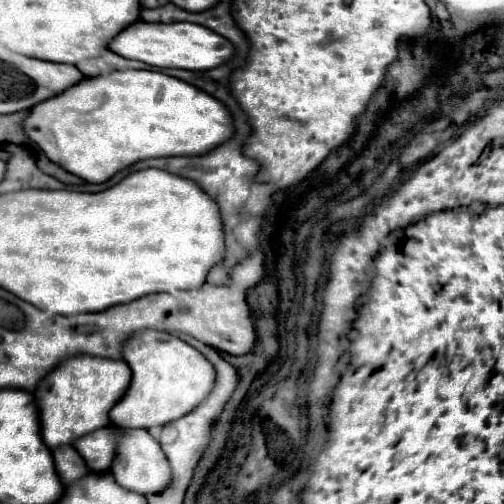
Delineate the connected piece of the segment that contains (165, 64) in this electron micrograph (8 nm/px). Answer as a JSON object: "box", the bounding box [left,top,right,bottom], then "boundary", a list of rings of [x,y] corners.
{"box":[109,20,233,70],"boundary":[[[137,20],[125,30],[121,30],[109,42],[109,48],[123,58],[139,60],[155,68],[183,68],[183,70],[211,70],[211,68],[221,66],[233,56],[233,46],[231,42],[227,42],[227,38],[193,22],[153,24],[153,22]]]}

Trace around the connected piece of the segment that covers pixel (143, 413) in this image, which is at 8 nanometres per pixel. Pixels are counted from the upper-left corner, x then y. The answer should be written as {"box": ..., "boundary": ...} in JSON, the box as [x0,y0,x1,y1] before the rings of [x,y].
{"box":[109,330,215,428],"boundary":[[[137,330],[123,342],[123,360],[131,368],[131,384],[109,410],[109,420],[119,428],[163,426],[193,410],[215,384],[215,370],[193,346],[159,330]]]}

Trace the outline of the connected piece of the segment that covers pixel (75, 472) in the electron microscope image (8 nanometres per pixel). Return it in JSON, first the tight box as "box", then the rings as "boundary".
{"box":[51,446,89,484],"boundary":[[[59,446],[59,448],[51,450],[51,454],[55,460],[55,470],[63,484],[71,484],[89,472],[83,458],[79,458],[79,454],[73,446]]]}

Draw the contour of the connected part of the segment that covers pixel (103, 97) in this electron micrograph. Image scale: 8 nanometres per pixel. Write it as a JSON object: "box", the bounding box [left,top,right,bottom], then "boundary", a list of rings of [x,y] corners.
{"box":[23,70,235,182],"boundary":[[[115,70],[101,76],[83,78],[63,94],[35,104],[23,120],[23,132],[53,164],[87,182],[105,182],[115,172],[145,158],[203,154],[203,150],[211,150],[215,142],[231,138],[235,128],[229,110],[219,100],[213,100],[207,92],[183,80],[155,70]]]}

